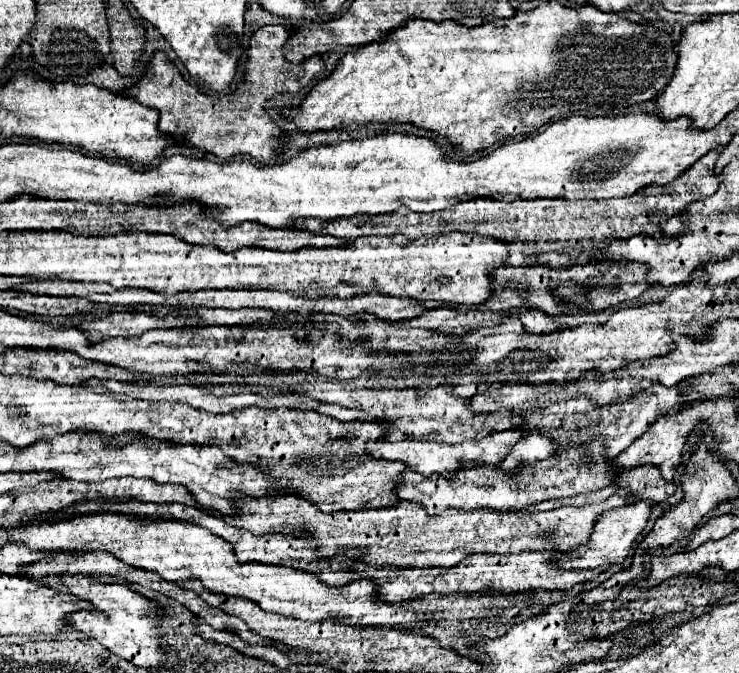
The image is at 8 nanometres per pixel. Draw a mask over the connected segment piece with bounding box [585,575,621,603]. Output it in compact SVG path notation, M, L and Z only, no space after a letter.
M613 575L605 583L601 583L599 587L585 591L585 603L591 603L591 601L599 603L599 601L605 601L605 599L617 599L619 591L621 591L621 581Z

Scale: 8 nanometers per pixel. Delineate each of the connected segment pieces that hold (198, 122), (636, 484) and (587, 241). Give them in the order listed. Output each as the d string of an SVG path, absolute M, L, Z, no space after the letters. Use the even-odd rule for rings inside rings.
M283 25L257 29L249 41L249 63L245 69L245 79L241 87L231 95L209 97L197 91L183 79L175 63L163 51L157 51L153 55L147 75L137 83L137 89L131 87L125 95L135 97L139 103L159 111L161 133L181 135L197 149L209 151L221 159L229 159L233 155L251 155L255 161L267 165L279 155L281 135L285 139L285 133L267 115L265 103L281 93L299 93L324 68L324 62L318 55L297 65L287 61L283 47L291 35L291 29Z
M643 465L623 471L615 481L615 489L617 487L631 487L631 491L639 495L639 499L647 499L651 503L665 501L669 495L675 493L675 485L663 479L657 465Z
M717 151L705 155L693 167L683 171L679 179L667 183L667 187L643 187L635 195L623 199L607 199L607 201L569 201L569 199L519 199L519 201L499 201L491 197L477 197L469 201L461 201L451 209L443 209L437 213L413 213L401 207L389 215L357 215L349 219L335 219L335 223L323 223L321 219L295 219L297 229L309 229L321 235L335 235L345 239L357 239L363 235L405 235L405 237L421 237L421 235L439 235L439 233L477 233L501 241L509 245L519 245L521 249L513 249L509 253L507 265L513 267L543 265L549 267L571 267L585 265L587 255L595 251L597 241L609 239L627 239L637 233L659 235L659 221L677 215L687 207L687 203L705 199L713 195L719 187L719 177L713 175L713 165L717 161ZM563 249L583 249L579 259L571 259L561 253Z

